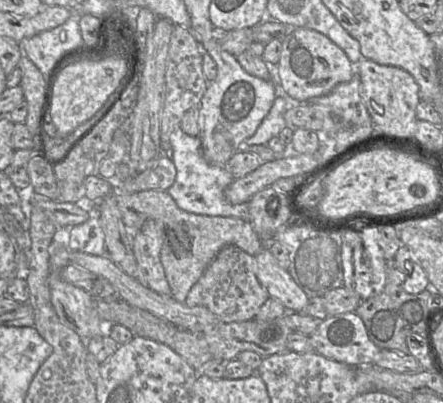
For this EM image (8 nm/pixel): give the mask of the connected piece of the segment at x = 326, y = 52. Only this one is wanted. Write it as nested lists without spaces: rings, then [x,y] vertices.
[[[294,28],[282,40],[280,60],[273,68],[273,81],[279,92],[288,97],[291,102],[308,102],[309,100],[329,94],[338,84],[350,81],[355,74],[355,66],[350,62],[345,52],[325,35],[307,28]]]

